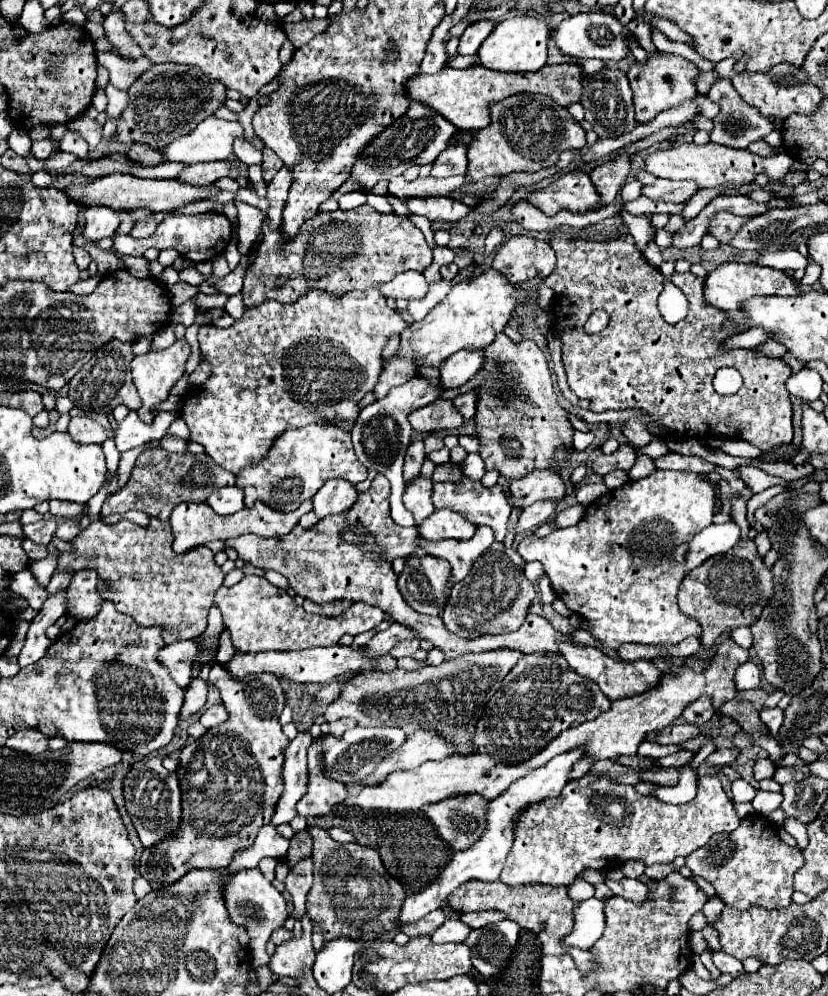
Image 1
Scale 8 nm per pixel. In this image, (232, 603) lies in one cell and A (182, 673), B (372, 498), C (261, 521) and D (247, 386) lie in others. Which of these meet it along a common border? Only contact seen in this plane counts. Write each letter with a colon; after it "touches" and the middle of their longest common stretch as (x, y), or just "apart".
A: apart
B: touches (372, 605)
C: apart
D: apart

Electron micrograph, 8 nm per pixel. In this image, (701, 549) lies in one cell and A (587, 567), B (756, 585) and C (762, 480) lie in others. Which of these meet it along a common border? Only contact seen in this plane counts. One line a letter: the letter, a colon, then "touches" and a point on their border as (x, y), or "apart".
A: touches (688, 545)
B: touches (712, 556)
C: apart

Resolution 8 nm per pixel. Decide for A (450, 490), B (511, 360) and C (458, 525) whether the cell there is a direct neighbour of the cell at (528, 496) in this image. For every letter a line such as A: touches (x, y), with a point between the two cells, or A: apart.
A: touches (509, 499)
B: touches (537, 470)
C: apart

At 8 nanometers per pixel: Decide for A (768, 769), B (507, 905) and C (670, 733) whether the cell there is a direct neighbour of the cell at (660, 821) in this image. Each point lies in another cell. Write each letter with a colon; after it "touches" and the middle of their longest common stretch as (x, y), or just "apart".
A: apart
B: touches (532, 882)
C: apart

